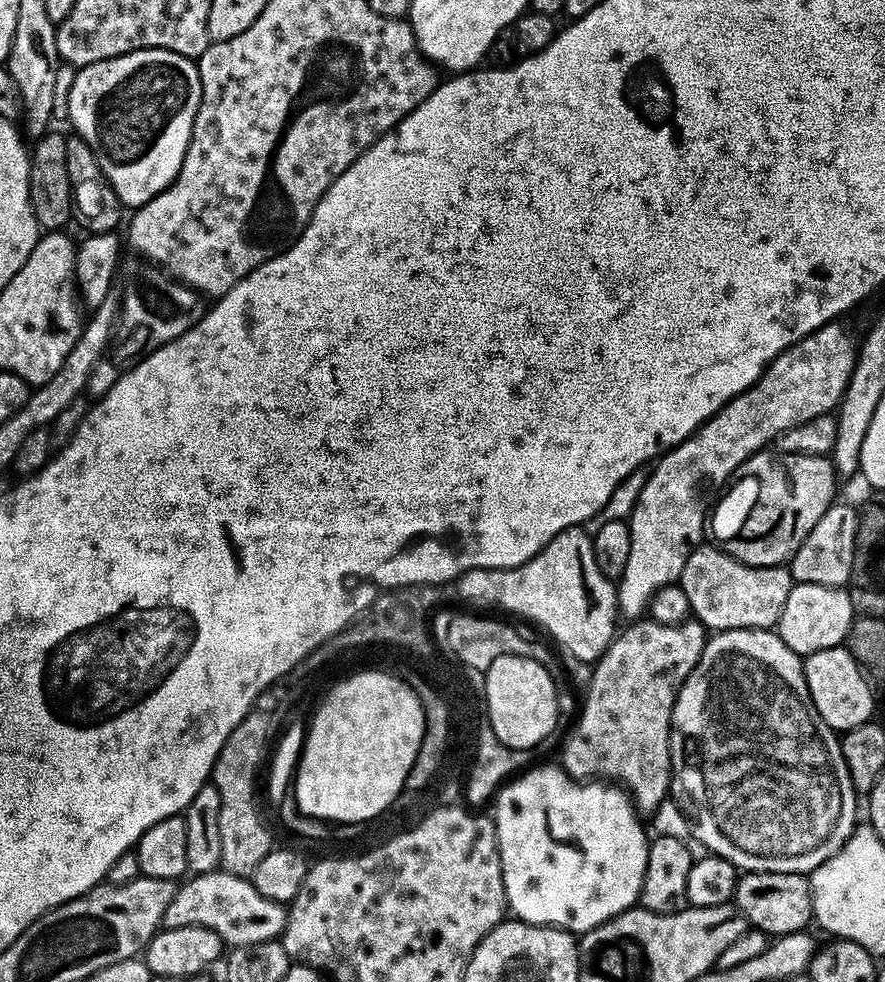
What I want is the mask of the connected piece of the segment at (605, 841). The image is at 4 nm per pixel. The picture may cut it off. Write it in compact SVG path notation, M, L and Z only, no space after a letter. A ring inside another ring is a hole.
M532 766L527 769L523 774L517 775L511 782L505 783L503 787L497 791L494 797L494 805L496 804L496 812L494 811L494 819L496 822L496 841L500 847L500 865L502 866L502 882L504 883L504 889L506 890L506 898L508 899L508 908L510 909L511 915L515 919L523 920L525 924L543 924L550 928L563 928L566 932L573 934L583 934L589 932L592 928L597 928L602 922L606 922L610 918L614 918L620 912L625 912L628 908L633 907L639 901L640 891L642 890L642 878L646 874L646 858L648 857L648 846L650 843L649 833L646 831L646 824L642 819L641 813L638 811L635 804L632 803L632 797L625 789L617 786L612 782L581 782L572 779L567 772L564 771L563 767L555 766L556 768L536 768Z

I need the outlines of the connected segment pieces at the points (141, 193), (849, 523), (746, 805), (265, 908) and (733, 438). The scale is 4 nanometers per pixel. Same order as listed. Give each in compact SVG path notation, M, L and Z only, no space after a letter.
M143 48L79 69L70 86L67 123L94 150L121 205L135 210L175 180L199 105L197 61L170 50Z
M833 502L826 514L818 518L814 530L806 534L802 546L790 561L792 579L798 584L817 584L831 588L845 587L852 579L852 563L854 562L854 546L856 545L857 509L848 504Z
M726 628L707 637L702 658L678 690L672 711L672 731L678 738L670 742L672 751L671 799L684 812L691 835L697 836L714 856L726 858L737 870L744 872L802 872L812 873L826 858L838 854L858 823L856 817L856 788L848 780L848 767L840 749L840 736L826 723L815 708L804 677L804 662L790 650L775 631L766 628Z
M217 870L189 875L177 887L170 906L166 906L163 927L202 926L214 930L225 945L237 948L283 937L287 921L287 907L262 898L251 879Z
M840 322L823 324L817 332L812 332L775 356L768 363L768 369L745 392L726 402L726 406L718 409L693 436L688 436L678 446L663 453L651 465L646 486L642 486L642 494L638 494L638 502L626 521L630 532L630 554L616 590L616 607L623 619L625 616L625 621L641 619L647 613L650 598L662 590L662 586L679 581L686 558L690 558L694 549L701 547L703 540L700 539L706 536L712 491L715 488L723 489L733 479L736 468L742 466L742 462L756 452L767 449L783 432L794 426L802 426L802 422L810 422L810 418L829 415L835 409L850 382L857 351L857 341L852 341L851 334Z

